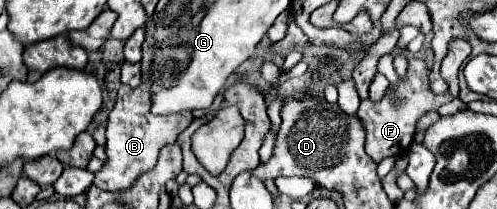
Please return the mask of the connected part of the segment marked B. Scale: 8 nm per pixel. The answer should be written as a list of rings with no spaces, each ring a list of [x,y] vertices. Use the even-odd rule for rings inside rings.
[[[143,83],[139,87],[121,85],[117,93],[115,107],[109,113],[107,123],[107,145],[105,145],[105,163],[95,173],[93,183],[107,191],[119,191],[133,185],[135,177],[153,167],[157,163],[157,153],[163,145],[169,145],[177,139],[177,135],[193,121],[191,111],[179,111],[169,115],[153,115],[151,113],[151,91]]]

